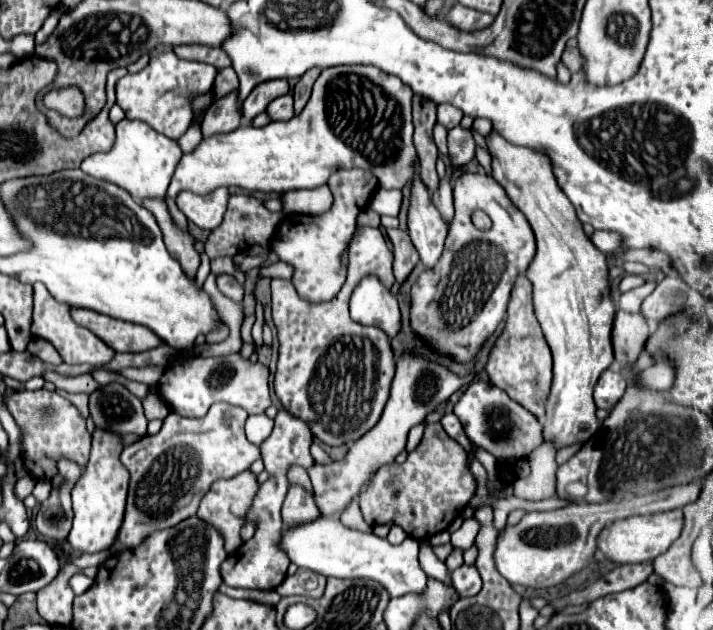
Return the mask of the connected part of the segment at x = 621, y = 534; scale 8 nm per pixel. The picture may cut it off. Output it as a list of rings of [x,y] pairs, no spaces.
[[[670,510],[670,512],[658,512],[658,514],[646,514],[646,516],[630,516],[624,520],[614,520],[608,524],[600,538],[598,538],[598,550],[602,556],[606,556],[612,562],[618,564],[640,564],[640,562],[652,562],[656,556],[664,554],[674,540],[680,538],[680,532],[684,528],[684,516],[682,510]]]

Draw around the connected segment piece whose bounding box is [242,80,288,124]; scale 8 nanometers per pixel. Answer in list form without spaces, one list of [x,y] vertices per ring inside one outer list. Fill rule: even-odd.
[[[268,80],[260,86],[256,86],[250,96],[242,102],[242,124],[252,124],[256,114],[266,112],[268,104],[278,98],[284,96],[288,92],[288,82],[286,80]]]

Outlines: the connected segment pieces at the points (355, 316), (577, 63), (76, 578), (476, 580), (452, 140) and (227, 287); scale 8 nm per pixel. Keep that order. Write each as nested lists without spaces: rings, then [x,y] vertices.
[[[364,276],[352,296],[350,296],[350,318],[362,326],[376,326],[382,328],[388,336],[394,336],[400,330],[400,310],[398,310],[398,302],[394,298],[394,294],[384,288],[384,284],[380,284],[378,276]]]
[[[570,48],[570,50],[566,50],[564,54],[562,54],[562,62],[570,68],[570,72],[576,72],[576,70],[580,70],[582,68],[582,54],[580,54],[580,50],[578,48]]]
[[[78,572],[78,574],[74,574],[72,576],[72,580],[70,580],[70,588],[74,590],[74,594],[78,596],[78,594],[84,594],[90,586],[92,586],[92,578],[88,578],[86,574],[82,574],[82,572]]]
[[[460,566],[456,572],[452,572],[452,584],[460,598],[476,596],[482,588],[482,578],[474,566]]]
[[[456,126],[448,132],[448,148],[450,148],[450,160],[454,166],[464,166],[474,160],[476,156],[476,142],[474,134],[468,128]]]
[[[220,274],[218,276],[218,288],[224,296],[232,298],[234,302],[242,302],[242,298],[244,298],[244,286],[230,274]]]

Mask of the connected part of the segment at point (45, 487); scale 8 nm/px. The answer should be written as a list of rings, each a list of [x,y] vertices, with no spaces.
[[[38,480],[32,494],[36,498],[38,503],[41,504],[49,497],[51,489],[52,486],[50,481]]]

